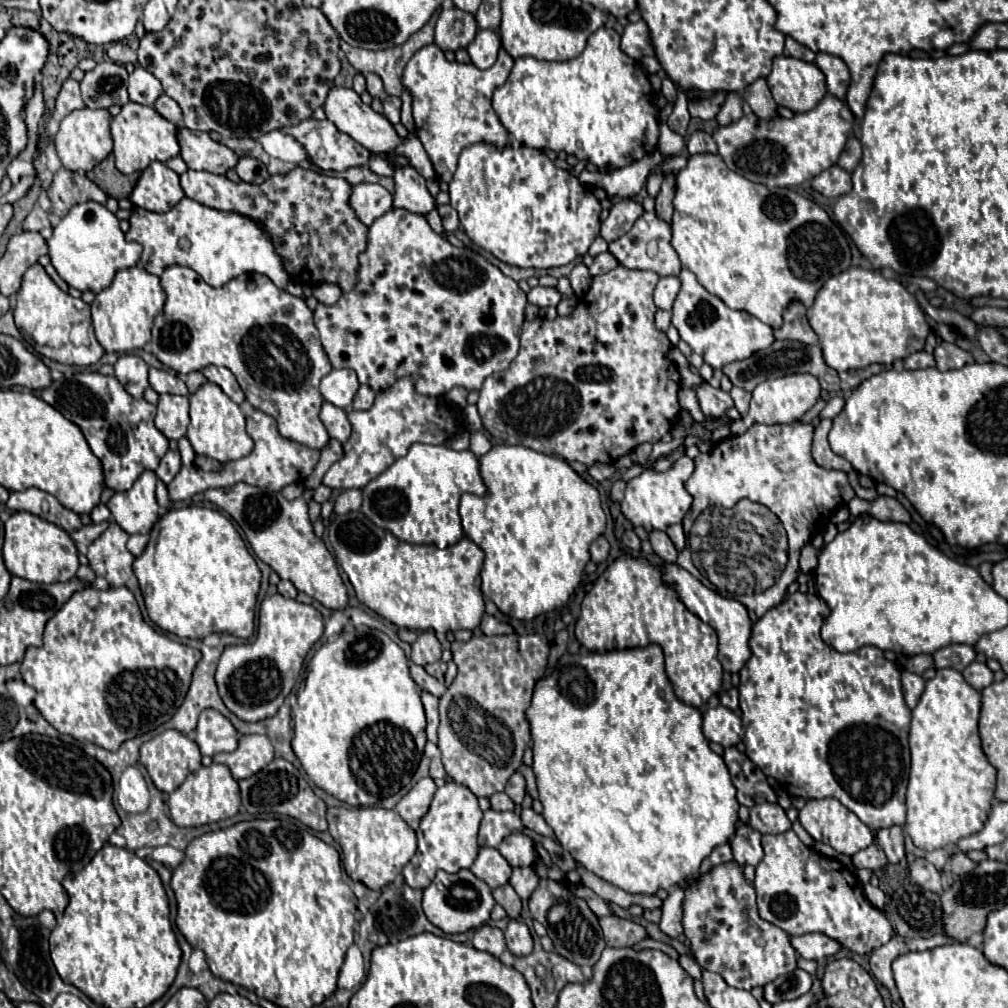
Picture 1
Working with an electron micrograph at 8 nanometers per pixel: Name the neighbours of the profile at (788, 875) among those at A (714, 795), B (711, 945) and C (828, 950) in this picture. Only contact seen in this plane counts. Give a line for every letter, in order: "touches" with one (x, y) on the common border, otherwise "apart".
A: apart
B: touches (766, 919)
C: touches (820, 933)

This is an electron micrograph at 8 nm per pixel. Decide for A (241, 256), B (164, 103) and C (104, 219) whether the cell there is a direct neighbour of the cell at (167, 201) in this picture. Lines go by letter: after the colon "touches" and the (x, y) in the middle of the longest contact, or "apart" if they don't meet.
A: touches (157, 211)
B: apart
C: apart

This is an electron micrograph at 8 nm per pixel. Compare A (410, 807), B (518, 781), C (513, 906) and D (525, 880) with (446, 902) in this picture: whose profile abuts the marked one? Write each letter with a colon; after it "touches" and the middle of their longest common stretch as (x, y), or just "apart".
A: apart
B: apart
C: touches (492, 896)
D: apart

